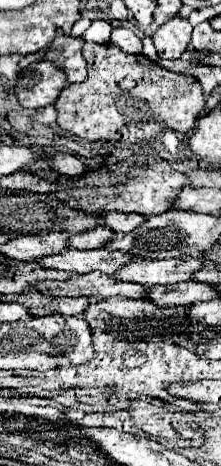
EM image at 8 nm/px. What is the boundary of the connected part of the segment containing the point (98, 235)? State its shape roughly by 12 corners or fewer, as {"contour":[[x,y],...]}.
{"contour":[[105,226],[71,236],[71,248],[103,248],[117,232]]}

